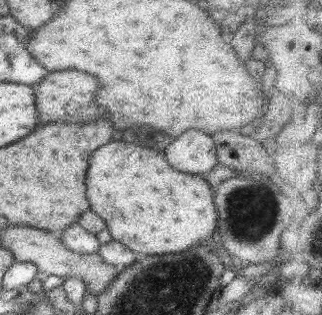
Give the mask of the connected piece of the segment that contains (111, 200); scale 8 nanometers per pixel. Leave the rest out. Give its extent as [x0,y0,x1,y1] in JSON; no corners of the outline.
[85,141,217,256]

